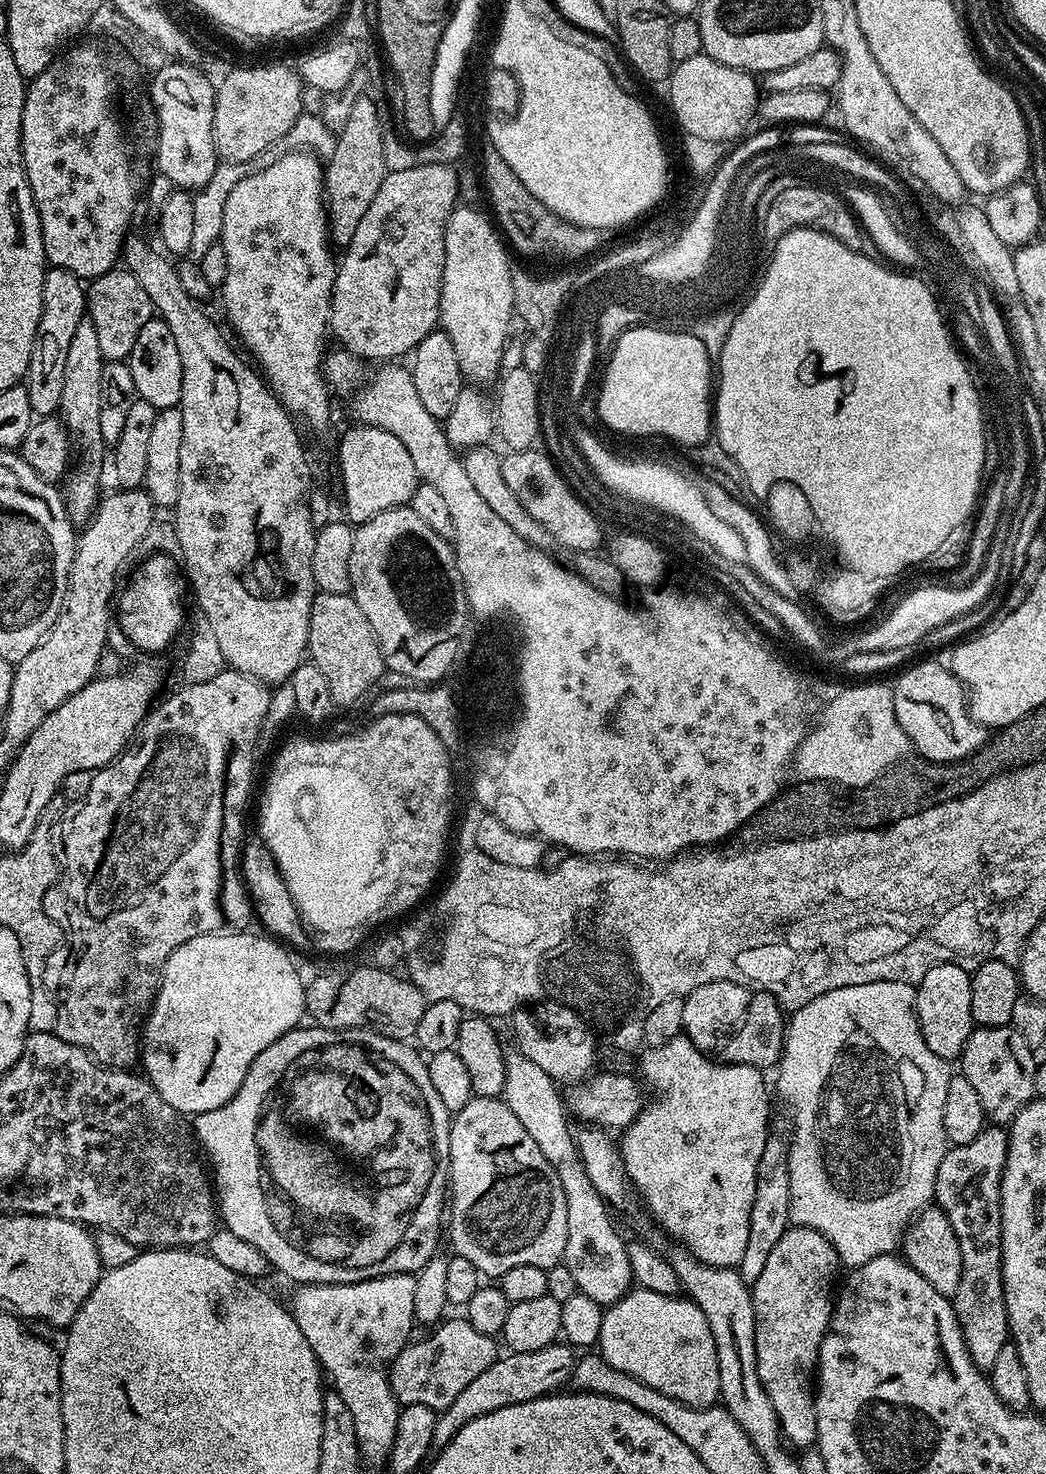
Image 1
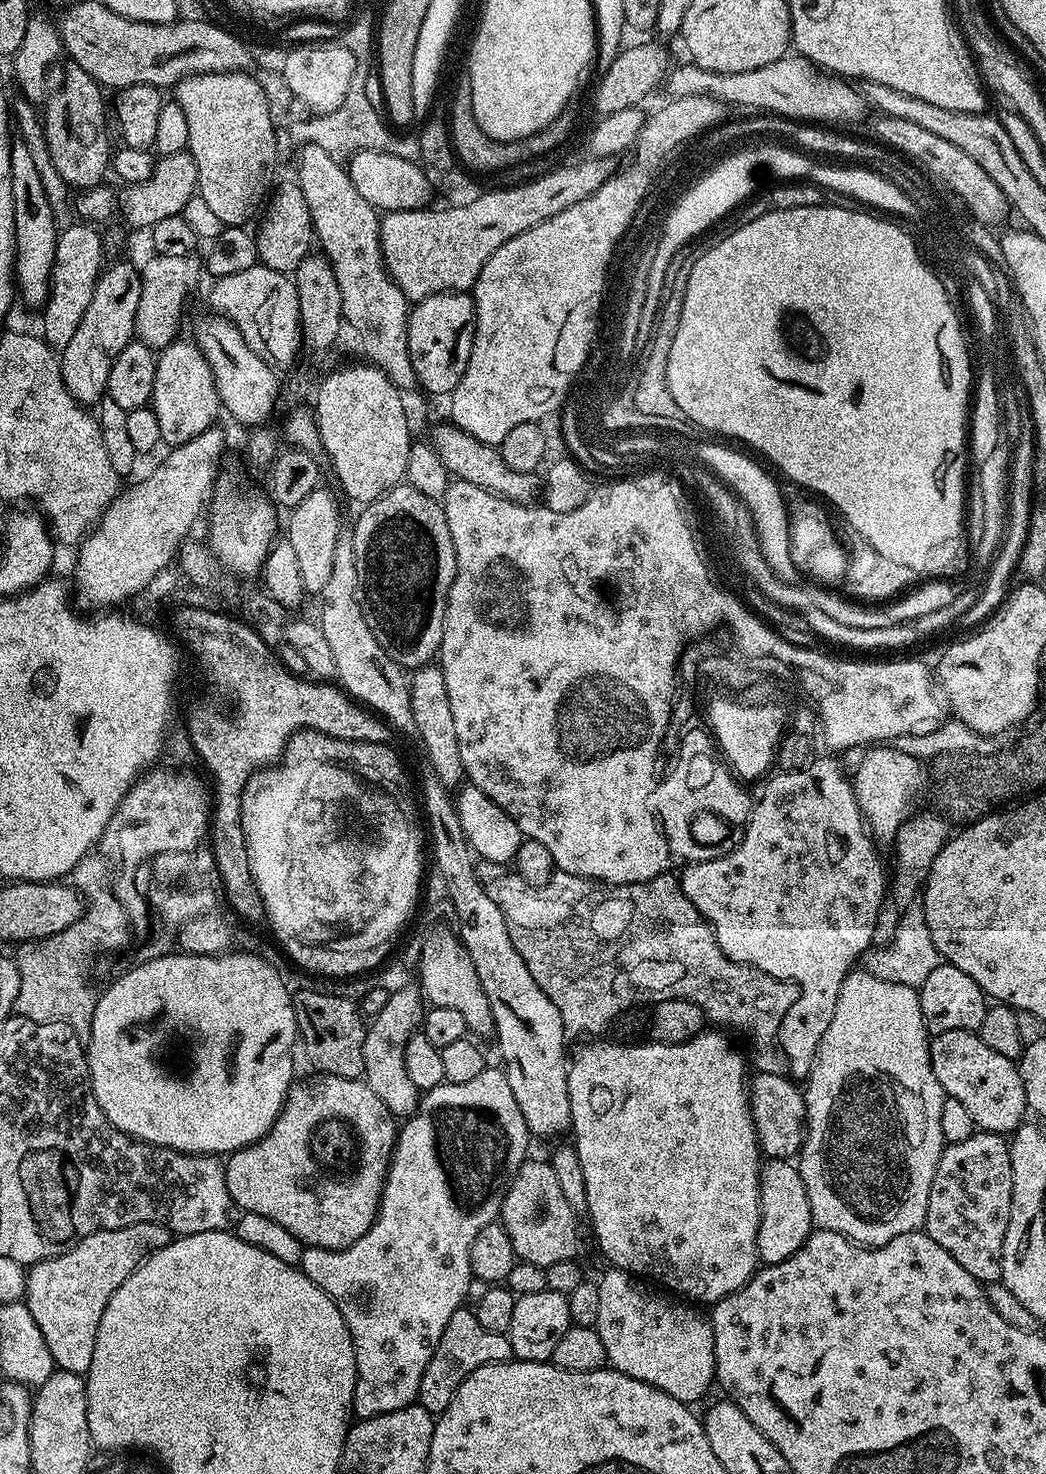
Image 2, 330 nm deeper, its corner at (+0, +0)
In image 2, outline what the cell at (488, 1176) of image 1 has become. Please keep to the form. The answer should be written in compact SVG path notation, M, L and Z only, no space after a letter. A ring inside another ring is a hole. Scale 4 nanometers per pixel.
M529 1158L512 1173L504 1199L500 1201L499 1223L503 1224L520 1260L546 1269L554 1262L573 1259L576 1253L578 1213L562 1198L558 1177L547 1159Z

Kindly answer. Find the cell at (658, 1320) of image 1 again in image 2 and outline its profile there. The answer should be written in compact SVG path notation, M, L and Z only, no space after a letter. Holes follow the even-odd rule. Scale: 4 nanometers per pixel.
M609 1267L608 1273L598 1280L599 1309L598 1322L596 1323L596 1333L598 1338L602 1338L602 1346L606 1346L606 1354L608 1355L608 1364L615 1371L626 1374L630 1378L638 1378L638 1382L646 1382L650 1386L654 1386L658 1390L662 1390L666 1394L670 1394L670 1398L678 1398L683 1404L689 1406L695 1405L695 1400L700 1400L708 1392L708 1387L714 1384L716 1380L716 1355L714 1354L714 1334L712 1333L712 1322L707 1315L699 1316L692 1307L687 1303L681 1302L679 1299L668 1301L663 1300L660 1296L655 1296L652 1292L647 1292L643 1288L641 1281L633 1276L631 1272L624 1272L620 1268Z

